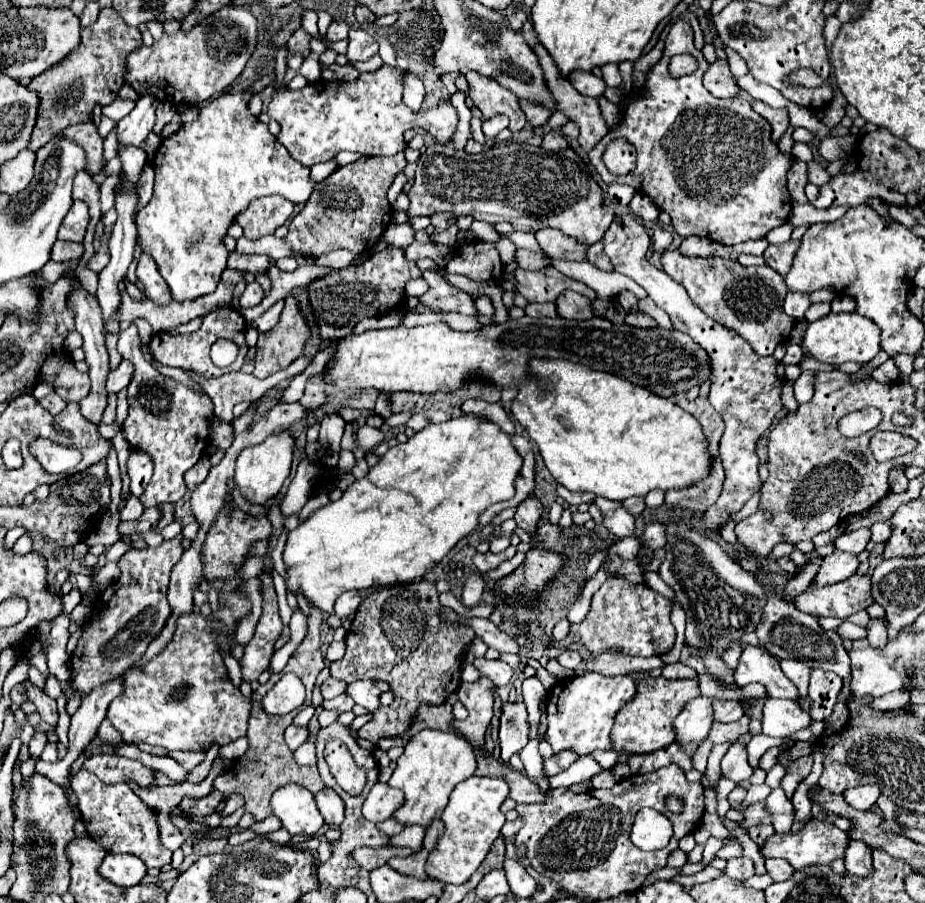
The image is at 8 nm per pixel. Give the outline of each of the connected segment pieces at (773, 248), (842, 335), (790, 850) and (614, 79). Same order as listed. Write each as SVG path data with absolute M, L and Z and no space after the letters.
M790 240L784 244L770 244L764 252L766 264L770 268L774 268L776 272L780 272L782 276L786 276L786 272L792 266L792 258L794 258L798 246L800 246L800 240Z
M830 312L828 316L824 316L808 326L806 336L804 336L804 348L808 350L808 354L812 358L816 358L820 362L830 362L830 364L858 362L858 364L864 364L880 352L880 330L870 318L866 318L858 312L852 312L852 314Z
M810 820L800 832L786 832L786 834L772 834L760 848L764 858L784 858L796 870L810 866L810 864L832 864L836 858L844 858L848 846L848 834L838 830L832 822Z
M606 64L606 66L602 66L602 74L604 74L604 82L606 82L606 86L618 88L618 84L622 82L618 64Z

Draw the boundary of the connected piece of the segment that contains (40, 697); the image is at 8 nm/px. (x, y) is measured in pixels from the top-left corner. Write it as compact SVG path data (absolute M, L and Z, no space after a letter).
M28 680L24 682L24 686L26 686L26 694L28 694L28 700L32 700L34 702L34 706L36 706L36 710L38 710L38 714L42 716L42 720L44 722L48 722L52 728L56 728L56 724L58 724L58 712L56 712L56 700L52 700L52 698L48 698L40 688L34 688Z

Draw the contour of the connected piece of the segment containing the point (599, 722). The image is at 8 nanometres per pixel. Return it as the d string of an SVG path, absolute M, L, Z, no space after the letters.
M584 674L556 682L548 694L548 730L544 740L552 746L554 754L562 750L572 750L578 756L592 754L596 750L612 750L610 730L614 724L616 712L632 700L636 694L636 684L630 676L606 678L600 674Z

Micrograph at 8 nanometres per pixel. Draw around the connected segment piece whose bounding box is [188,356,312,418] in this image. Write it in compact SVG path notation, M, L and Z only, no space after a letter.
M300 356L290 366L264 380L254 378L252 374L244 374L244 372L232 372L220 378L202 378L200 374L188 370L188 376L192 382L200 384L202 390L214 400L214 412L218 418L232 418L230 414L236 402L260 400L266 394L266 390L274 388L286 378L301 373L311 361L312 358Z

